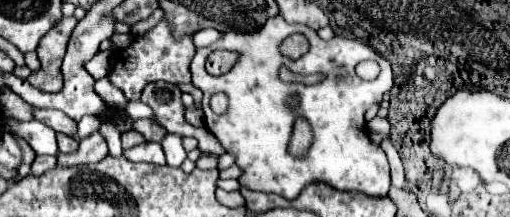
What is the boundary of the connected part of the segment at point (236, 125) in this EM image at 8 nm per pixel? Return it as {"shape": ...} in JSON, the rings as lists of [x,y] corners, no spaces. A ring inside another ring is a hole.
{"shape":[[[272,16],[264,22],[264,26],[258,32],[244,34],[244,32],[228,30],[228,32],[222,32],[222,36],[212,46],[198,48],[194,58],[192,58],[190,72],[192,72],[192,84],[204,92],[202,108],[204,108],[204,118],[208,120],[208,130],[220,140],[220,144],[226,148],[226,152],[234,154],[236,164],[242,170],[242,174],[238,178],[240,186],[246,186],[246,188],[252,188],[252,190],[258,190],[258,192],[266,192],[266,194],[278,194],[286,200],[294,200],[302,192],[302,188],[312,184],[312,182],[326,182],[326,184],[330,184],[332,188],[338,188],[338,190],[360,190],[360,192],[366,192],[368,196],[386,196],[388,194],[388,188],[390,188],[388,160],[386,160],[384,150],[380,150],[380,146],[376,146],[368,140],[364,114],[372,104],[382,102],[382,94],[390,92],[390,88],[394,84],[392,82],[394,74],[392,74],[390,62],[384,60],[380,54],[376,54],[364,42],[348,40],[348,38],[340,38],[340,36],[334,36],[330,42],[326,42],[312,28],[306,28],[302,24],[288,24],[282,16]],[[292,34],[304,34],[308,38],[308,44],[310,44],[308,52],[304,56],[296,58],[296,60],[284,56],[282,50],[280,50],[282,42]],[[214,50],[238,52],[238,60],[222,76],[210,76],[204,68],[206,58]],[[362,60],[376,60],[380,64],[380,76],[376,80],[368,82],[368,80],[362,80],[356,74],[354,68]],[[282,64],[288,64],[288,68],[292,72],[298,72],[302,76],[306,76],[306,74],[326,74],[326,78],[316,82],[316,84],[294,84],[294,82],[284,84],[278,78],[278,70],[280,70]],[[216,92],[224,92],[228,96],[228,110],[222,116],[214,114],[212,108],[210,108],[210,96],[216,94]],[[288,98],[298,98],[298,106],[288,108],[286,106]],[[298,116],[304,116],[310,122],[312,132],[316,132],[316,140],[310,148],[310,154],[304,156],[304,158],[294,158],[294,156],[288,154],[288,142],[290,142],[290,136],[292,136],[292,126],[294,126],[294,120]]]}

